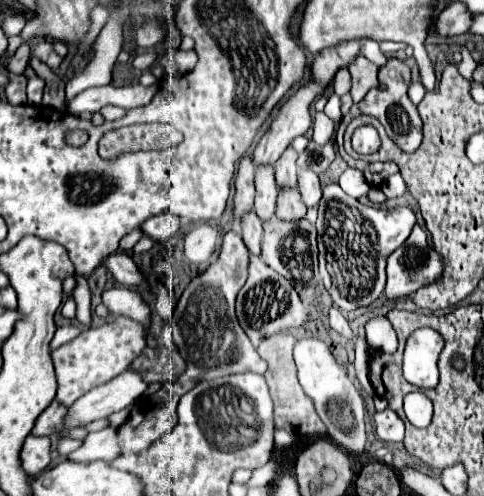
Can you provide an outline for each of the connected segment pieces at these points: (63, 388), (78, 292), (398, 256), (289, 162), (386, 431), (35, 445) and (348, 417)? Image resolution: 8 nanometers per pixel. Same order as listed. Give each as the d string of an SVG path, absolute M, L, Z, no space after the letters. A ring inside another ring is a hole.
M118 316L108 324L80 332L72 342L60 346L52 354L54 368L58 374L56 398L66 406L74 404L74 400L78 400L78 396L86 394L90 388L106 384L114 376L122 374L130 366L130 362L142 352L144 346L146 346L144 330L142 330L142 326L138 326L138 322L134 322L130 318Z
M74 276L76 278L76 288L74 288L74 300L78 306L78 316L76 320L82 324L82 328L90 326L90 290L88 284L82 276Z
M416 224L414 230L412 230L412 234L408 236L408 240L406 240L394 254L388 256L388 266L386 266L388 282L386 282L384 294L386 294L388 300L406 298L406 296L414 294L418 288L436 282L436 280L442 276L442 272L444 272L442 256L438 256L438 252L428 246L426 232Z
M288 146L284 150L284 154L278 158L278 164L274 164L278 186L296 186L296 174L298 174L296 160L298 160L296 150L292 146Z
M392 410L376 412L374 422L376 422L376 434L382 442L402 442L404 422L396 416L396 412Z
M26 436L20 450L20 466L28 476L38 476L50 464L50 438Z
M300 338L294 348L294 360L298 366L298 380L306 396L312 398L318 416L326 424L328 436L350 452L362 452L366 448L364 400L348 378L344 366L334 358L332 350L318 338Z

